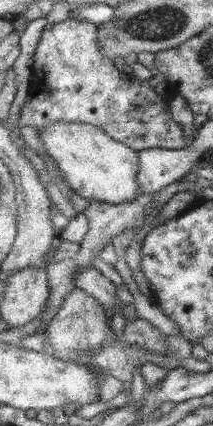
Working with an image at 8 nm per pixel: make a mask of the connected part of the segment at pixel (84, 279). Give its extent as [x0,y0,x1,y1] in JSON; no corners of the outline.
[74,267,122,312]

